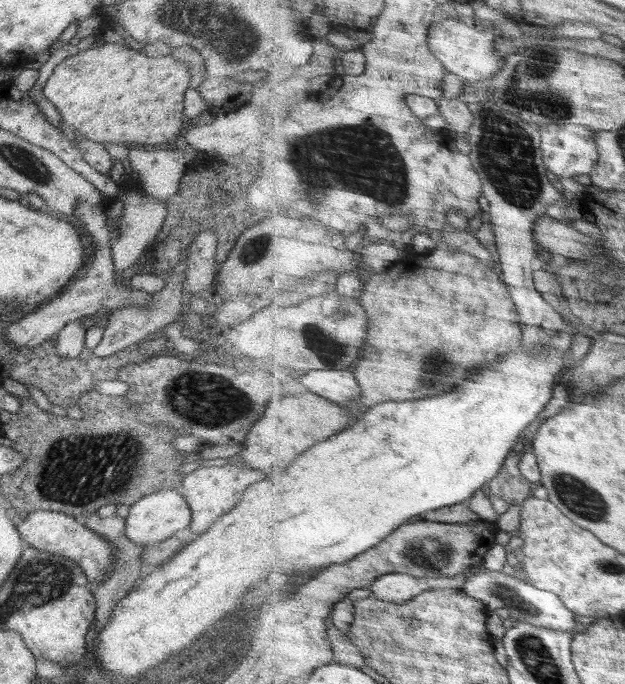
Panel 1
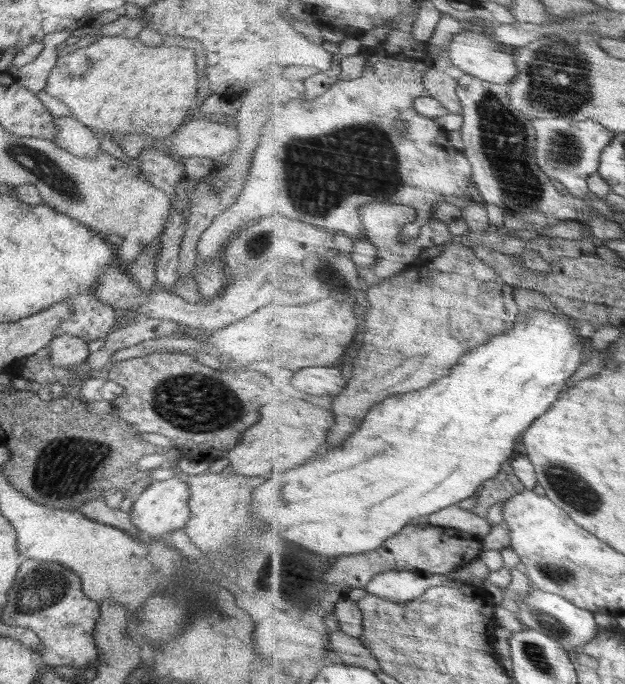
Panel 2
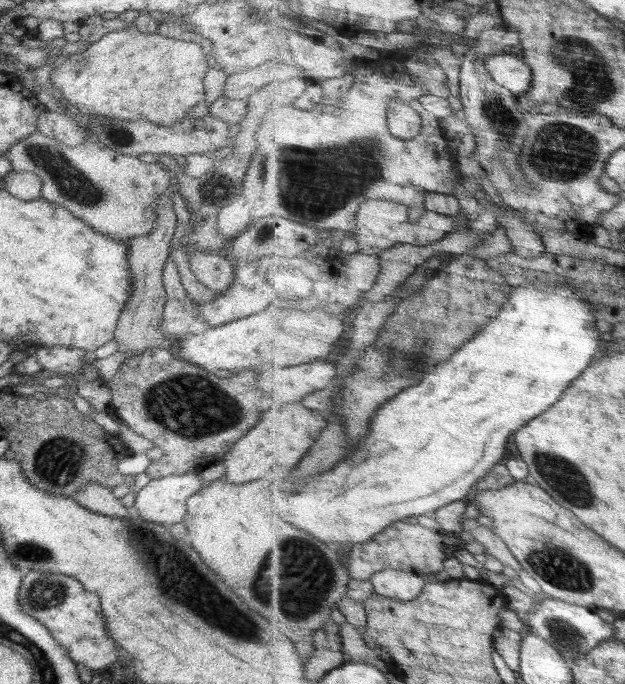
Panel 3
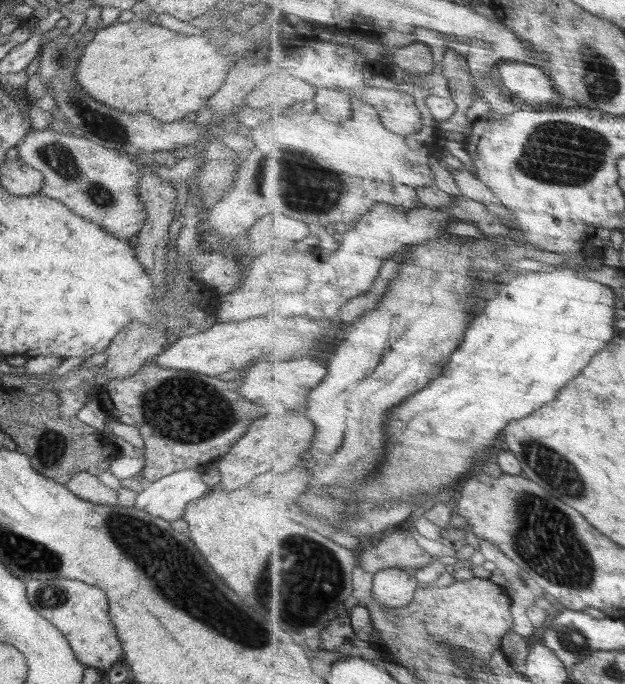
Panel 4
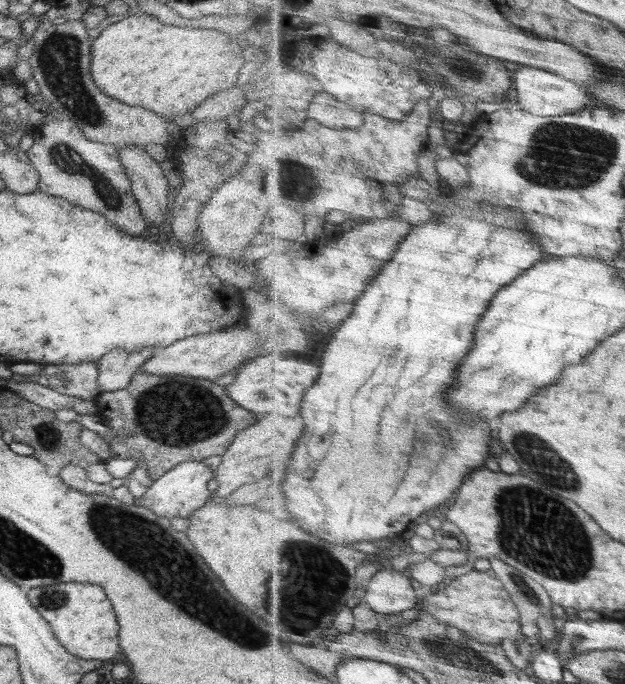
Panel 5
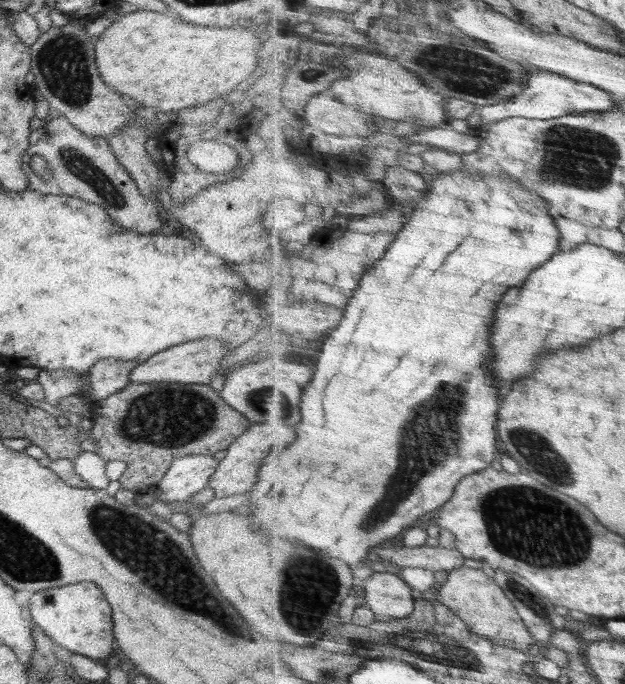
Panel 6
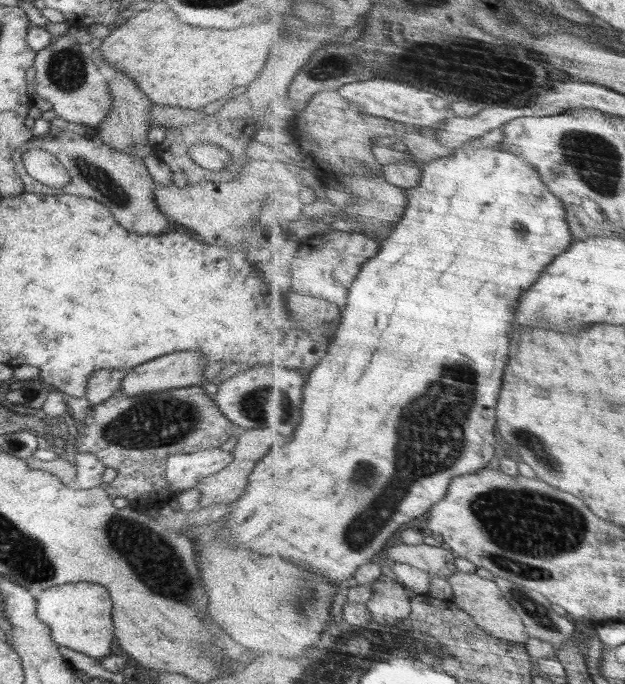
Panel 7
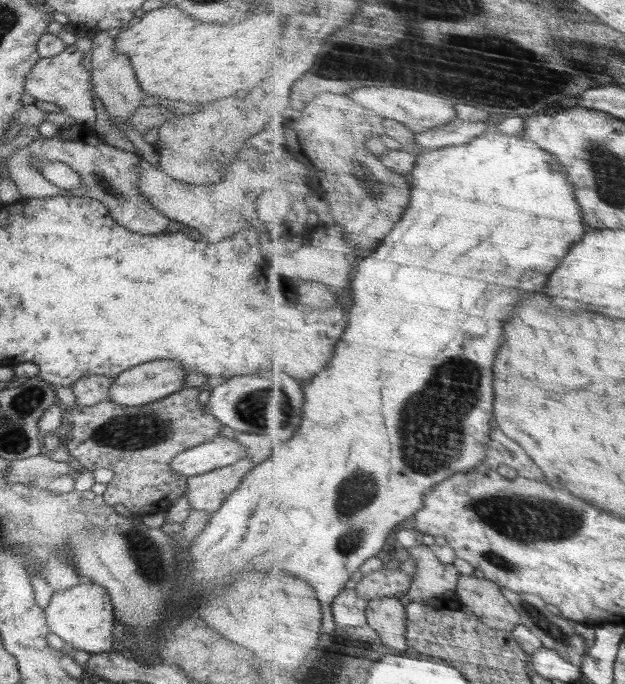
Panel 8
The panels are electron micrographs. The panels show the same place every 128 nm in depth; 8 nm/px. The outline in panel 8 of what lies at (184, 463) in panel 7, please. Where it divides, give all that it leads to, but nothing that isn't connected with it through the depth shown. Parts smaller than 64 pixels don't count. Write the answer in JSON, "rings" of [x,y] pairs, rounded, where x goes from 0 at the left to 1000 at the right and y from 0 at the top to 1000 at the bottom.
{"rings":[[[349,633],[338,645],[288,661],[272,675],[272,683],[301,699],[374,678],[390,667],[390,651]]]}

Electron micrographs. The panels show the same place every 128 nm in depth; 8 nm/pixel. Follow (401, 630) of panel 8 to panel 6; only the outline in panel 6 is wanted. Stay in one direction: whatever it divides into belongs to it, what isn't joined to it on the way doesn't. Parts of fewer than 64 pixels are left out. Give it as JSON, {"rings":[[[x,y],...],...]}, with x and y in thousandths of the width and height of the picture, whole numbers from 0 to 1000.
{"rings":[[[624,836],[600,838],[584,849],[581,864],[587,870],[587,885],[598,892],[603,908],[626,908],[656,902],[664,895],[669,867],[640,839]]]}

